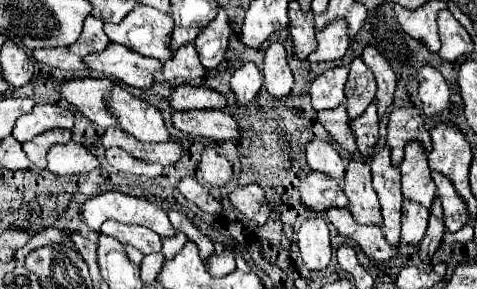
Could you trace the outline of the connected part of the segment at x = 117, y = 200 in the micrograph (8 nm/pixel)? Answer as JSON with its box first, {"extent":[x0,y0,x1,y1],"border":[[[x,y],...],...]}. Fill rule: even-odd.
{"extent":[82,192,174,238],"border":[[[104,192],[94,198],[88,198],[82,206],[84,224],[98,230],[106,220],[118,220],[126,224],[140,224],[154,230],[160,238],[174,236],[166,210],[154,206],[152,202],[136,196],[126,196],[120,192]]]}

